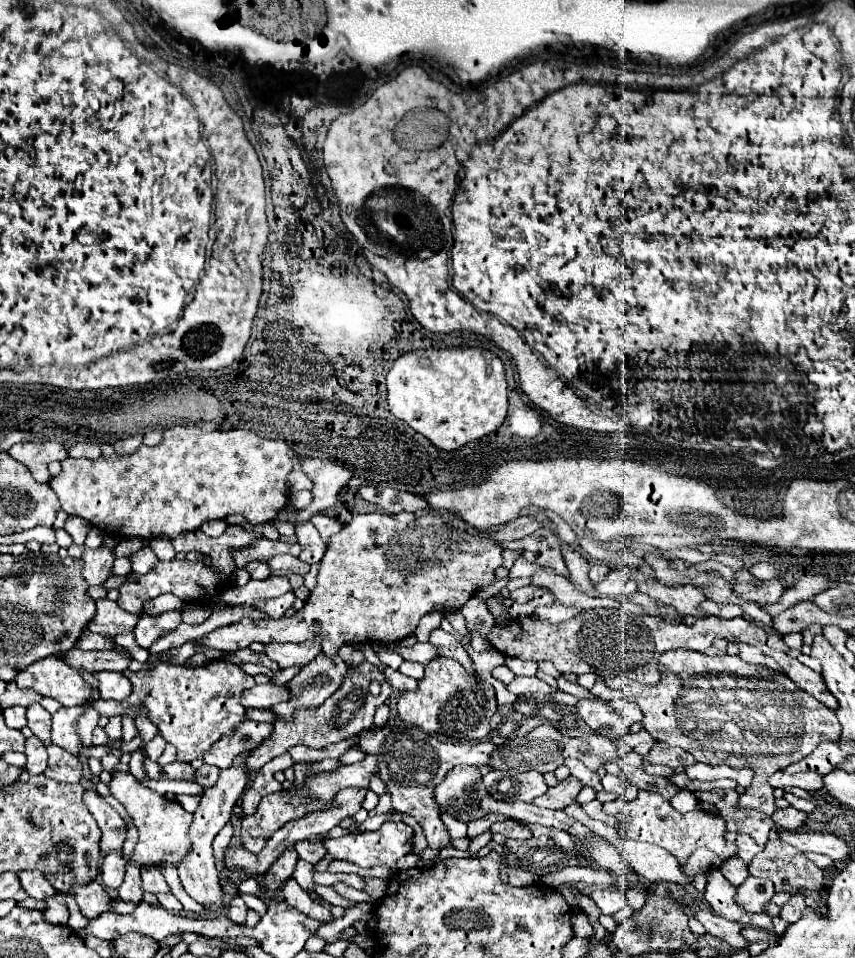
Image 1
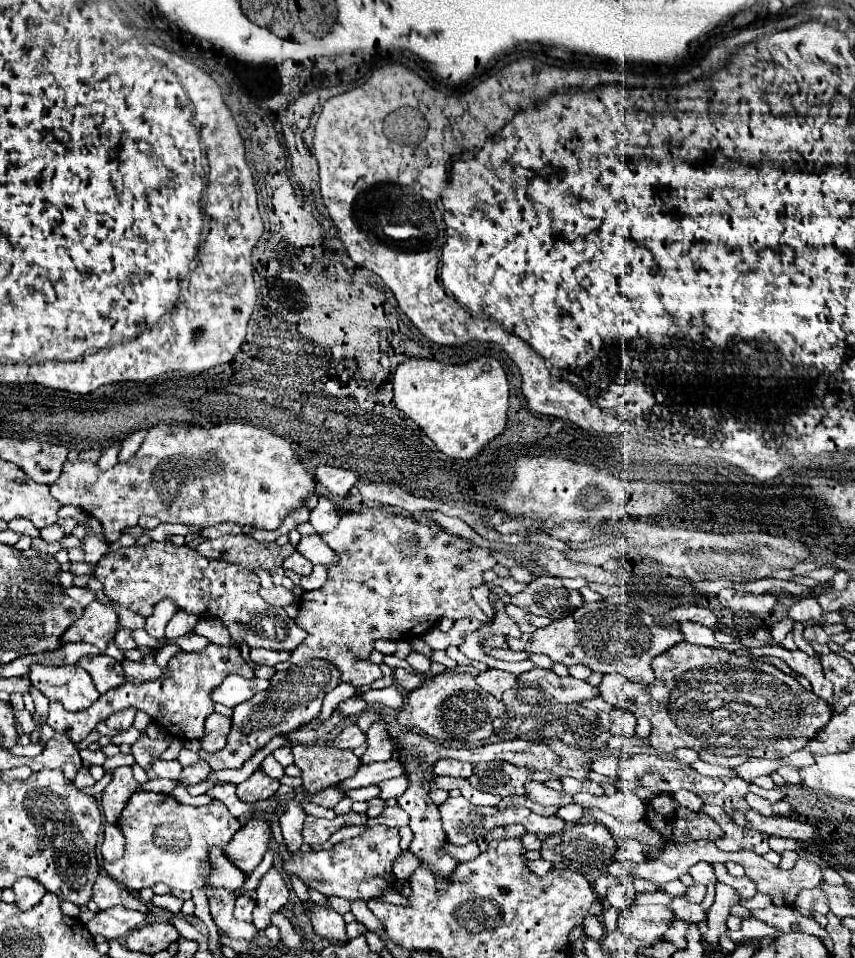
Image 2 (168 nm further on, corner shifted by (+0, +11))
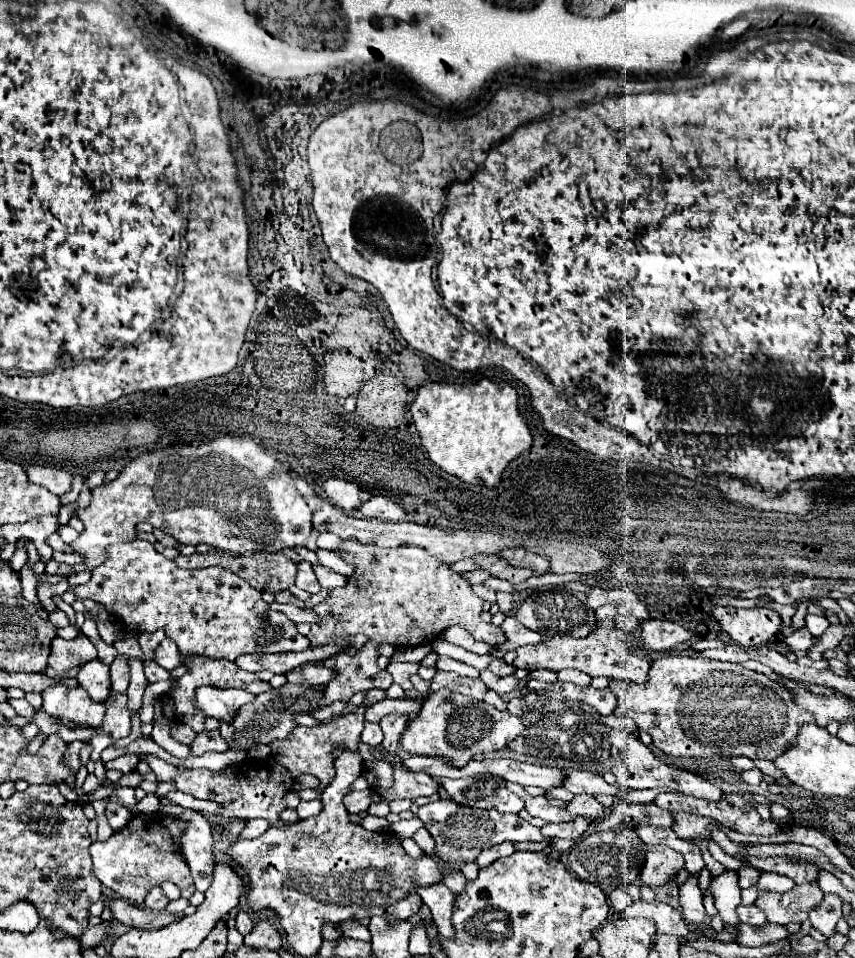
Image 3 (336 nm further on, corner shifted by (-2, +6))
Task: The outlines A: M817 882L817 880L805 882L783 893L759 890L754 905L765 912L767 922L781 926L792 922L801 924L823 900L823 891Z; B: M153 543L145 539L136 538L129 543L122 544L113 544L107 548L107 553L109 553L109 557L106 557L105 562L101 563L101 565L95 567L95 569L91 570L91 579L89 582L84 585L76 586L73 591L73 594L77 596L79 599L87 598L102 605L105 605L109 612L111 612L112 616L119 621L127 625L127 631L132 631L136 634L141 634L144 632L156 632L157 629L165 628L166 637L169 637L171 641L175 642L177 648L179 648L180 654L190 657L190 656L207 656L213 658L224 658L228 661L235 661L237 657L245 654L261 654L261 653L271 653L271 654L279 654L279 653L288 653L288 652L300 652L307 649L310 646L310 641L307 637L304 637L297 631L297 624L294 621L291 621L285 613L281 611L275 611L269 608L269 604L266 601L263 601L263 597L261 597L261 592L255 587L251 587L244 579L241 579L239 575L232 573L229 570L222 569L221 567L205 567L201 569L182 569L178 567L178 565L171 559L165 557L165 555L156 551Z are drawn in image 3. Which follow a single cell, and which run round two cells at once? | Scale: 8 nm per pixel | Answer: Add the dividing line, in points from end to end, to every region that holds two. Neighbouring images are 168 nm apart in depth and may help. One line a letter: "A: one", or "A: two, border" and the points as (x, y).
A: one
B: one

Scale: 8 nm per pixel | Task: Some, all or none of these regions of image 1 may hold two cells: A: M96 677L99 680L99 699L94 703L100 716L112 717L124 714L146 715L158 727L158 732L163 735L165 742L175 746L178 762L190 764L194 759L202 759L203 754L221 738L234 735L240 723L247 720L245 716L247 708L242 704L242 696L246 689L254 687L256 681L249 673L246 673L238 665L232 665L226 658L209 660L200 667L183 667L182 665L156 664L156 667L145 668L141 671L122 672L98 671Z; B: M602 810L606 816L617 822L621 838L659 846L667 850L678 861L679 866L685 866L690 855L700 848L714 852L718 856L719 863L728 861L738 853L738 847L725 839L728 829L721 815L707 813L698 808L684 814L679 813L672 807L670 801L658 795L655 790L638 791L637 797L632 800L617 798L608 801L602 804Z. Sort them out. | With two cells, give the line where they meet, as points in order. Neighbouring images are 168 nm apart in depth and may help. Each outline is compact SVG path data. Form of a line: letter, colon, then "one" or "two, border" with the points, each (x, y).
A: two, border (122, 671), (131, 684), (130, 693), (121, 700), (99, 699)
B: one

